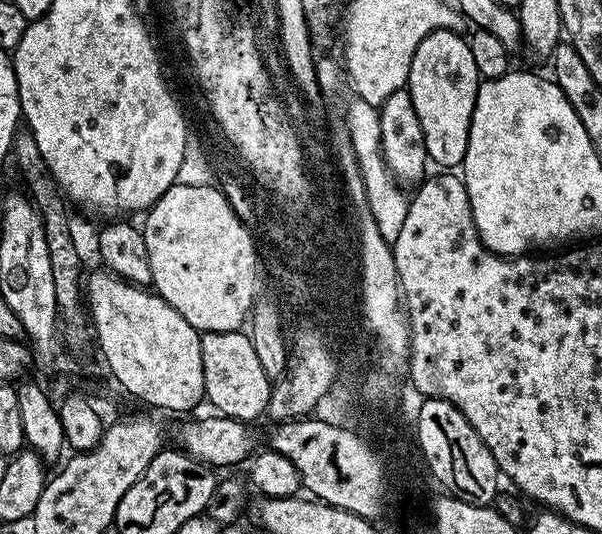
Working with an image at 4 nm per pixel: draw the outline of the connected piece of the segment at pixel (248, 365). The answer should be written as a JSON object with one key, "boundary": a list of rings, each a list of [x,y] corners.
{"boundary":[[[219,331],[201,333],[201,354],[203,355],[204,400],[214,405],[223,417],[253,423],[256,417],[264,418],[269,408],[271,382],[255,356],[255,347],[248,332]]]}

